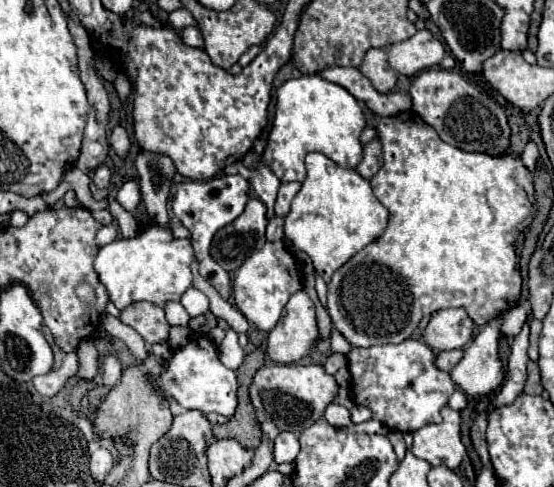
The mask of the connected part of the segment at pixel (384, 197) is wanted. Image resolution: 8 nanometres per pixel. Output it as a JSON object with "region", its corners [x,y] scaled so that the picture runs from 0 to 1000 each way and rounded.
{"region":[[[742,226],[717,234],[717,238],[688,242],[681,271],[684,271],[688,296],[691,296],[691,341],[670,366],[670,382],[673,382],[673,394],[684,407],[684,415],[702,431],[702,464],[681,493],[673,493],[655,513],[648,513],[644,526],[637,526],[626,542],[619,542],[601,563],[601,571],[594,579],[594,600],[590,600],[590,637],[597,645],[601,669],[637,710],[666,715],[677,706],[720,706],[720,702],[742,694],[749,674],[756,669],[760,653],[774,649],[796,632],[836,632],[850,649],[857,674],[868,674],[868,669],[883,665],[886,657],[919,641],[933,624],[937,604],[940,604],[940,579],[944,575],[940,575],[940,563],[933,554],[933,517],[930,513],[933,513],[933,489],[940,480],[937,464],[951,464],[958,452],[958,439],[962,439],[962,415],[958,415],[958,402],[951,394],[962,382],[962,353],[951,349],[944,329],[937,320],[930,320],[926,312],[886,320],[886,316],[868,316],[868,312],[839,312],[839,308],[821,304],[814,296],[803,296],[789,279],[789,271],[774,255],[767,255],[756,238],[749,238],[749,230],[742,230]]]}

